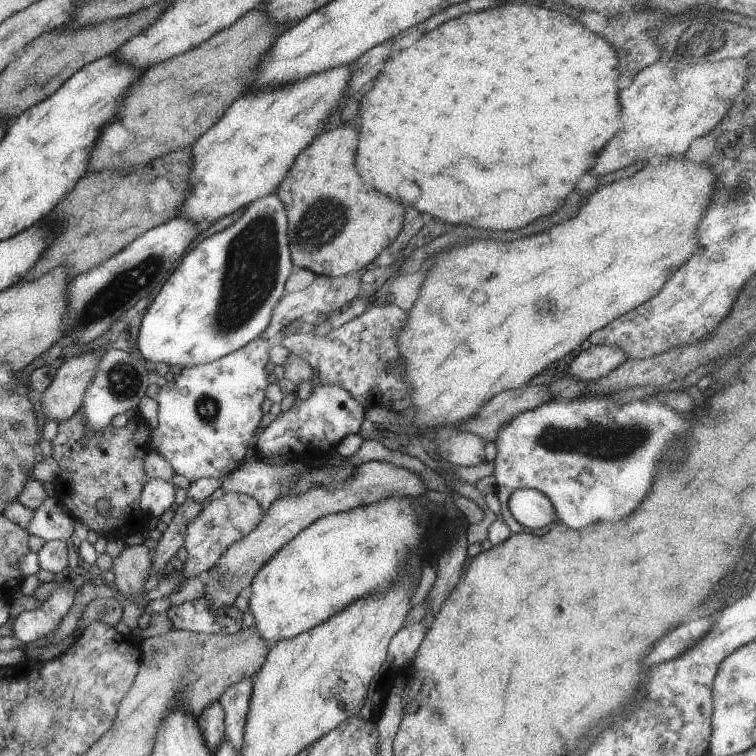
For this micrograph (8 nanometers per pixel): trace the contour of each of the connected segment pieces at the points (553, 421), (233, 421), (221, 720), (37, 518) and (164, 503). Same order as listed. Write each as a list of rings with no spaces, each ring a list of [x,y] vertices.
[[[645,396],[620,404],[610,398],[576,399],[572,402],[547,402],[530,410],[517,414],[498,432],[494,443],[497,454],[493,463],[496,477],[496,493],[501,504],[504,522],[513,533],[524,532],[526,529],[516,522],[510,512],[509,498],[520,489],[536,489],[545,494],[556,508],[556,516],[560,514],[560,522],[568,528],[580,530],[594,522],[618,522],[634,512],[640,502],[652,490],[652,482],[662,468],[674,472],[688,458],[694,438],[690,434],[692,422],[688,415],[676,412],[674,408],[662,404],[660,400]]]
[[[280,337],[254,339],[218,360],[193,367],[184,367],[172,382],[167,382],[159,389],[158,426],[150,429],[148,447],[158,452],[176,474],[181,474],[192,483],[202,478],[223,480],[237,469],[240,462],[245,462],[246,450],[250,438],[260,432],[262,420],[262,402],[268,387],[266,365],[270,363],[270,350],[280,342]]]
[[[219,700],[208,704],[202,714],[197,718],[198,726],[200,726],[200,734],[206,742],[206,746],[210,748],[210,752],[216,752],[216,748],[222,744],[225,738],[225,722],[226,714]]]
[[[46,497],[40,508],[34,511],[30,519],[28,534],[40,536],[45,541],[63,540],[72,538],[75,528],[75,516],[60,502],[60,499]]]
[[[150,479],[140,493],[139,505],[143,512],[161,517],[175,502],[176,487],[170,480]]]

